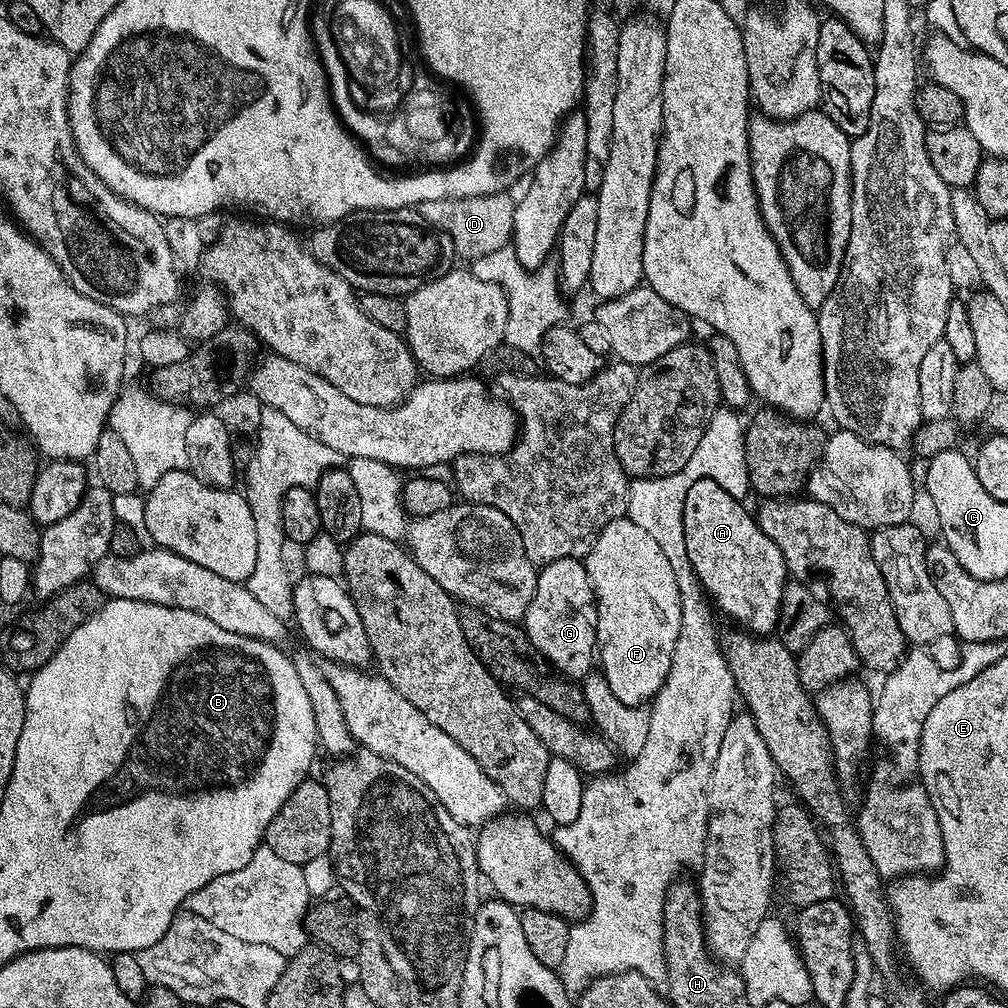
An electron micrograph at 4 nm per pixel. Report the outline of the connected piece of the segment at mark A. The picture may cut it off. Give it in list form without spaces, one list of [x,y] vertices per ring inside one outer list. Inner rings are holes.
[[[702,478],[698,482],[694,482],[694,486],[690,486],[690,490],[686,494],[686,502],[684,503],[684,533],[686,534],[686,554],[690,558],[690,566],[694,570],[696,577],[700,579],[700,585],[705,593],[710,597],[711,603],[717,609],[719,607],[732,620],[737,620],[741,629],[747,630],[758,636],[767,636],[775,633],[776,623],[778,622],[778,614],[780,613],[780,603],[782,602],[782,590],[786,581],[789,579],[790,573],[788,567],[784,565],[784,555],[782,550],[778,550],[778,546],[774,542],[770,542],[770,538],[766,538],[766,534],[762,534],[762,530],[758,526],[755,515],[751,511],[744,509],[745,505],[741,501],[732,497],[731,491],[725,485],[714,482],[710,478]]]

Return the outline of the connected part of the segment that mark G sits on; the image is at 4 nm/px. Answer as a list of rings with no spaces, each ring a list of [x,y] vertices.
[[[562,558],[539,569],[534,598],[530,598],[522,627],[532,645],[561,676],[580,682],[593,671],[598,656],[596,592],[592,589],[583,560]]]

